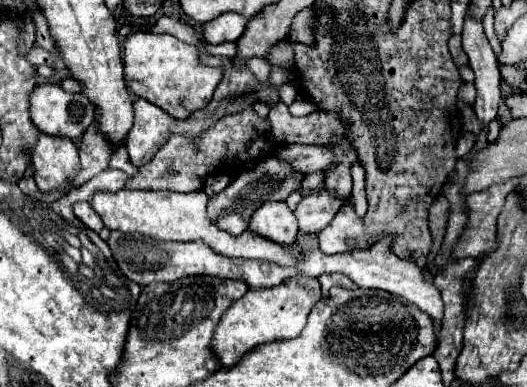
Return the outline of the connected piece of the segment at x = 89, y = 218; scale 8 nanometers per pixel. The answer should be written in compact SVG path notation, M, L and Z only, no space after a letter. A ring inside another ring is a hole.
M76 203L74 205L74 213L76 213L76 217L86 225L86 227L90 227L92 231L96 231L96 233L100 233L102 231L102 223L100 223L100 215L90 207L90 203Z

